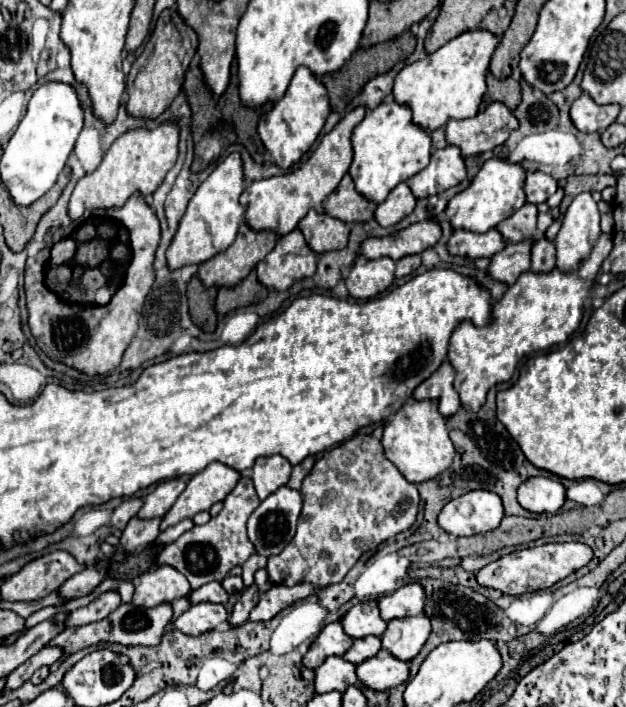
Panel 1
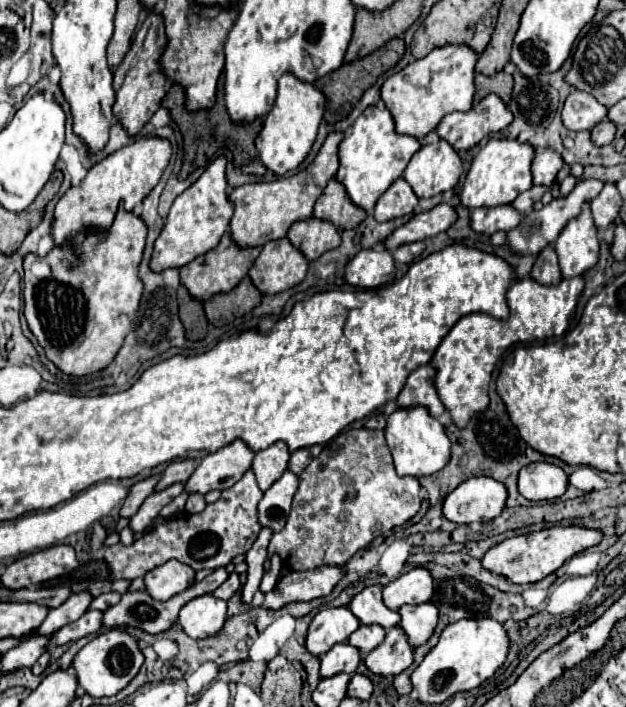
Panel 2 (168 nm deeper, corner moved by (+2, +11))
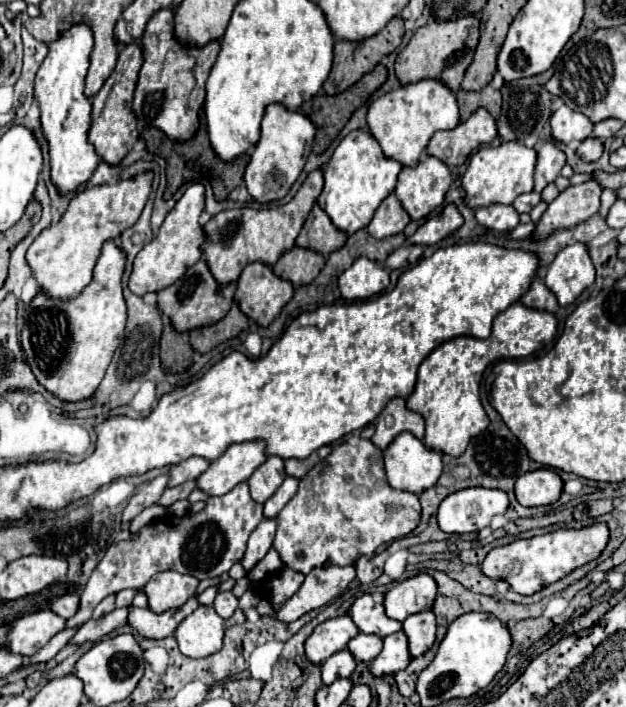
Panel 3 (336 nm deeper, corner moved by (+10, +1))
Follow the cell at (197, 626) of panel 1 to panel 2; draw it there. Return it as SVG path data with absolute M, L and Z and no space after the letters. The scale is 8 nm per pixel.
M214 595L196 597L180 609L178 623L192 639L212 637L226 623L226 601Z

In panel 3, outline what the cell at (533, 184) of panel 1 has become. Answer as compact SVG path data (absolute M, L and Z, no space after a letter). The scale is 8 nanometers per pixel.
M544 143L538 149L536 171L534 171L534 191L540 193L548 183L552 183L560 175L560 169L564 167L564 163L566 163L566 155L552 143Z

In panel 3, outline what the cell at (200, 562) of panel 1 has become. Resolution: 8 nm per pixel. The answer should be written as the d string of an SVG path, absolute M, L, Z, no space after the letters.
M238 483L230 493L210 497L200 513L168 517L142 527L136 539L120 541L106 549L106 555L96 565L86 587L80 591L80 607L76 615L66 621L66 627L82 625L92 617L92 609L104 597L122 589L142 589L146 581L160 571L174 569L178 573L194 575L196 579L220 577L242 559L246 541L262 519L262 505L250 497L246 483Z

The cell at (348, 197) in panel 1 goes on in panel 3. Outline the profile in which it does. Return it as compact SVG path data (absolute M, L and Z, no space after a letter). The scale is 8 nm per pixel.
M316 203L296 239L296 245L314 249L326 255L340 249L346 243L346 239L348 235L342 229L338 229L332 223L332 219L326 215L326 211Z

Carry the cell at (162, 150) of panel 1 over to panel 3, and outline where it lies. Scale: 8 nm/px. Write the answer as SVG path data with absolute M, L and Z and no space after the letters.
M144 171L130 179L122 179L116 185L104 183L76 193L62 219L46 227L26 253L26 261L32 267L38 287L52 299L76 297L90 283L92 269L102 253L102 245L108 239L116 239L124 229L138 221L152 191L152 179L154 173Z

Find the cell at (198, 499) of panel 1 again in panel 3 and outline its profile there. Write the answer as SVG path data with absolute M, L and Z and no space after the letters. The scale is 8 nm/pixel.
M246 441L230 445L222 457L210 463L210 467L196 479L196 489L204 491L208 497L226 495L232 487L254 473L258 465L266 459L262 441Z

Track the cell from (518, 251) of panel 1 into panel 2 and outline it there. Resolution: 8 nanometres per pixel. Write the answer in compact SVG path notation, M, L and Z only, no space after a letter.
M580 179L576 183L576 187L566 195L566 197L558 197L558 199L552 199L552 203L544 205L540 211L530 211L524 215L524 219L520 221L518 227L514 227L510 233L508 233L508 243L512 247L512 251L516 253L540 253L544 247L552 245L556 241L556 237L560 235L560 231L568 225L570 219L578 217L580 211L582 211L582 205L584 203L592 203L594 197L598 197L598 193L602 191L604 183L600 179Z

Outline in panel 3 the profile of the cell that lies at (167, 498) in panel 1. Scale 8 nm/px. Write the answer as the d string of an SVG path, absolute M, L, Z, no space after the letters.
M190 457L182 463L178 463L176 467L170 469L170 481L168 481L168 487L176 487L188 479L196 479L200 473L204 473L208 469L210 461L202 459L202 457Z

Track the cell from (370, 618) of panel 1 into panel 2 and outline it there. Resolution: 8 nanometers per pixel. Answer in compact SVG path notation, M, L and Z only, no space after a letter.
M372 585L360 591L350 601L350 611L360 619L364 625L382 625L384 629L390 629L400 623L400 613L392 611L382 601L382 587Z

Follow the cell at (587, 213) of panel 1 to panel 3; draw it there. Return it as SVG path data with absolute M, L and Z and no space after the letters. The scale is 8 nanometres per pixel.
M584 243L566 245L546 269L546 285L560 305L570 305L594 283L594 263Z

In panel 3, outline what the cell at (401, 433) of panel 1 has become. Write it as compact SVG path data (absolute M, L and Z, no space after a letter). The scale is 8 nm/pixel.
M408 431L396 435L394 441L384 449L384 465L386 465L388 483L394 489L410 491L410 493L416 493L416 495L420 495L424 489L432 487L438 481L438 477L442 475L442 467L444 467L440 453L434 451L434 449L428 449L424 441L410 435Z

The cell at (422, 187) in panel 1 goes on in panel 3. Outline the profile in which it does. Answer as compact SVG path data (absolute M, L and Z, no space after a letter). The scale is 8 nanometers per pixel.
M426 157L418 165L402 169L394 193L408 215L418 221L442 207L450 183L450 169L438 157Z

